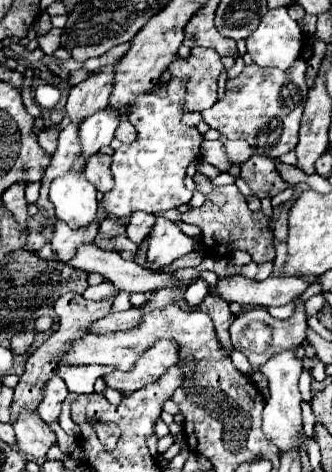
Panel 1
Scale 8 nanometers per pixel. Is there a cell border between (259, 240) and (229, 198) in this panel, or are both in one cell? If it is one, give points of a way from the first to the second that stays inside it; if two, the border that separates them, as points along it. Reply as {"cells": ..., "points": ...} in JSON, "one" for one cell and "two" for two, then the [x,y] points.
{"cells":"one","points":[[244,218]]}

